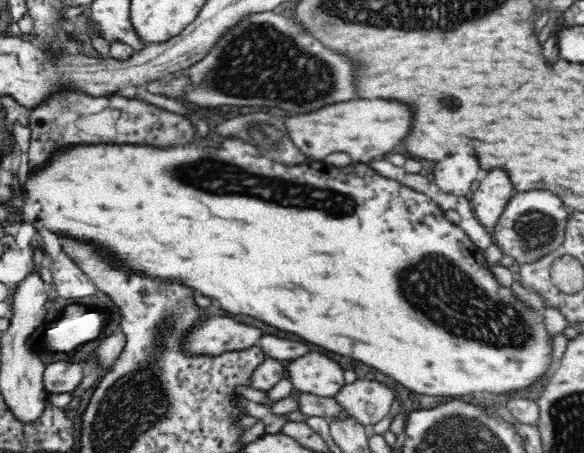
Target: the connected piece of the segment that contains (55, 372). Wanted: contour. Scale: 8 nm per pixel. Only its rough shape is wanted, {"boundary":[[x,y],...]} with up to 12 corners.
{"boundary":[[52,362],[43,371],[49,394],[81,383],[82,363]]}

